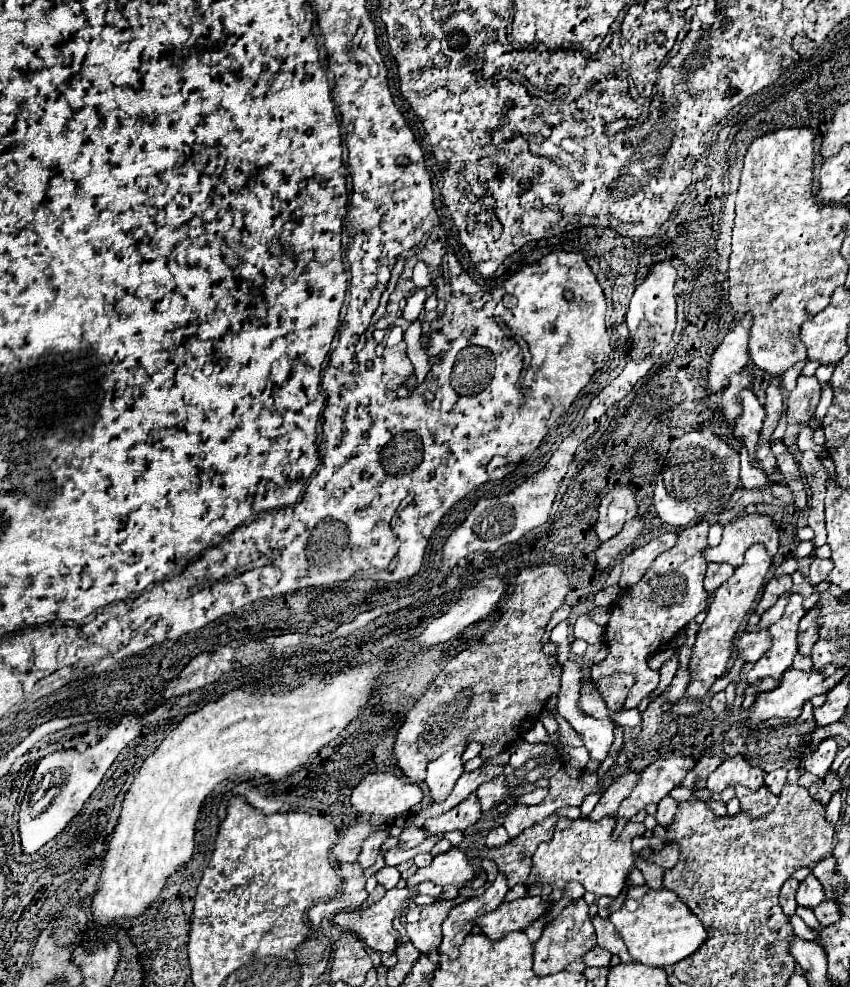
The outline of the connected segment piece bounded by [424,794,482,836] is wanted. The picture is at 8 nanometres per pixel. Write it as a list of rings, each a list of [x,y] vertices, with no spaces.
[[[470,794],[470,798],[466,798],[456,808],[444,812],[442,816],[428,818],[424,828],[428,828],[428,834],[432,834],[432,836],[440,834],[440,832],[450,832],[450,830],[466,830],[466,828],[474,826],[480,820],[480,816],[482,816],[480,802],[478,802],[476,794]]]

